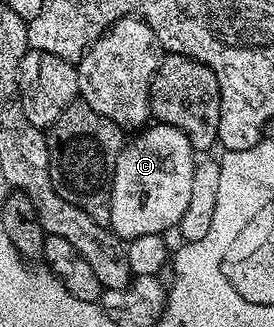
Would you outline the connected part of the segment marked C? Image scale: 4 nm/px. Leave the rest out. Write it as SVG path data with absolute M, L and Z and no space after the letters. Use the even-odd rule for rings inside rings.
M151 124L123 144L114 168L110 192L112 219L109 228L115 237L130 242L140 235L169 234L179 223L192 199L192 175L196 150L176 127Z

